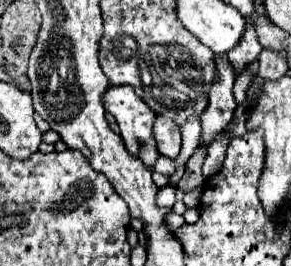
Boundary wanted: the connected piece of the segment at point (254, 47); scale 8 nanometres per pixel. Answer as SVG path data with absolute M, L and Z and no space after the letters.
M244 17L244 19L246 19L246 31L242 35L242 43L236 43L236 47L232 47L228 51L230 63L234 63L236 73L240 73L248 63L258 59L258 55L262 51L256 27L254 27L254 19L252 17Z

